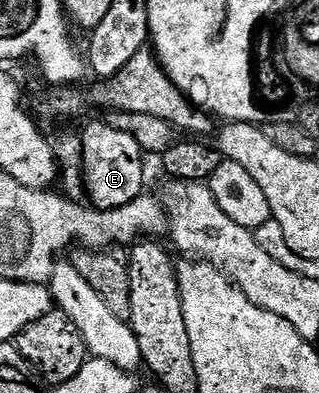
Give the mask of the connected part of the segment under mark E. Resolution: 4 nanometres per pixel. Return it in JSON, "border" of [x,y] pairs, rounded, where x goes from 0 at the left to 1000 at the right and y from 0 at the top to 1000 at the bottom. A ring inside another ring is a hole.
{"border":[[[329,323],[307,326],[304,338],[263,349],[263,461],[270,491],[288,499],[285,519],[304,532],[367,532],[395,527],[420,506],[433,506],[451,489],[451,407],[458,392],[442,379],[420,346],[386,333],[357,333]]]}

